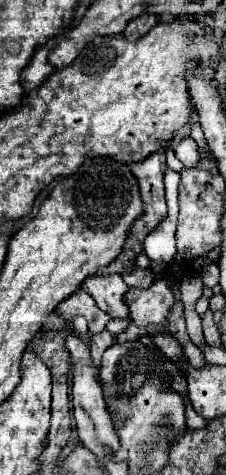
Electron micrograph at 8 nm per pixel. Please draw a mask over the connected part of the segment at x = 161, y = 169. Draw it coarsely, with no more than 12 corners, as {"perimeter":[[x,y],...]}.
{"perimeter":[[164,153],[130,165],[144,213],[100,275],[136,267],[142,243],[166,217]]}

